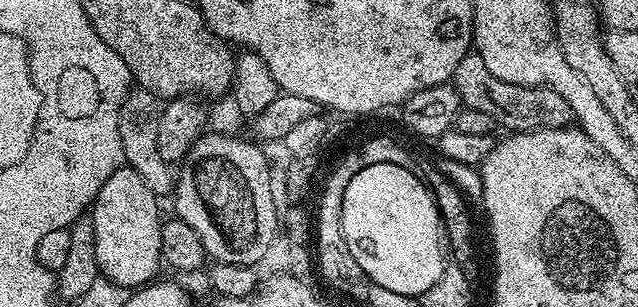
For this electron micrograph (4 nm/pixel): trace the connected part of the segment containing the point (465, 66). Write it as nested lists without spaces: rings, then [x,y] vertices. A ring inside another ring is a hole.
[[[473,51],[466,53],[464,59],[460,59],[452,78],[452,84],[465,108],[484,111],[484,115],[492,115],[495,123],[501,128],[503,125],[506,131],[531,133],[533,129],[564,129],[575,120],[572,107],[568,107],[568,102],[562,96],[556,95],[556,91],[536,85],[509,85],[504,83],[500,79],[496,79],[496,75],[492,75],[492,71],[488,71],[488,67],[484,67],[484,59],[480,59],[480,55]]]

